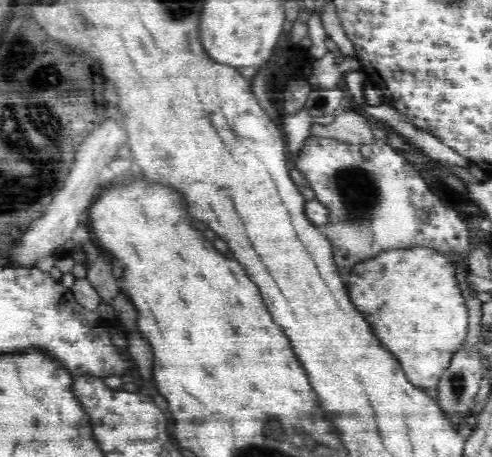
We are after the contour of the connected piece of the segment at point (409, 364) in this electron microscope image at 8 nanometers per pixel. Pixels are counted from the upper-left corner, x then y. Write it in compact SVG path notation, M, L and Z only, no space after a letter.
M426 247L392 249L356 265L352 269L356 277L346 281L350 299L360 313L366 313L366 321L374 325L378 341L398 358L409 381L426 391L437 387L454 355L463 347L468 331L468 308L446 256Z

